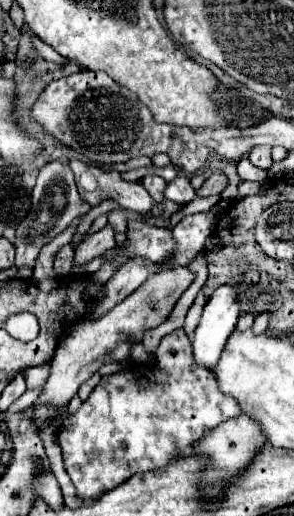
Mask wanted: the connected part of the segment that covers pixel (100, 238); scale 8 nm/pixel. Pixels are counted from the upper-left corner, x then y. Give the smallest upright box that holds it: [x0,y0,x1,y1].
[72,225,116,275]

